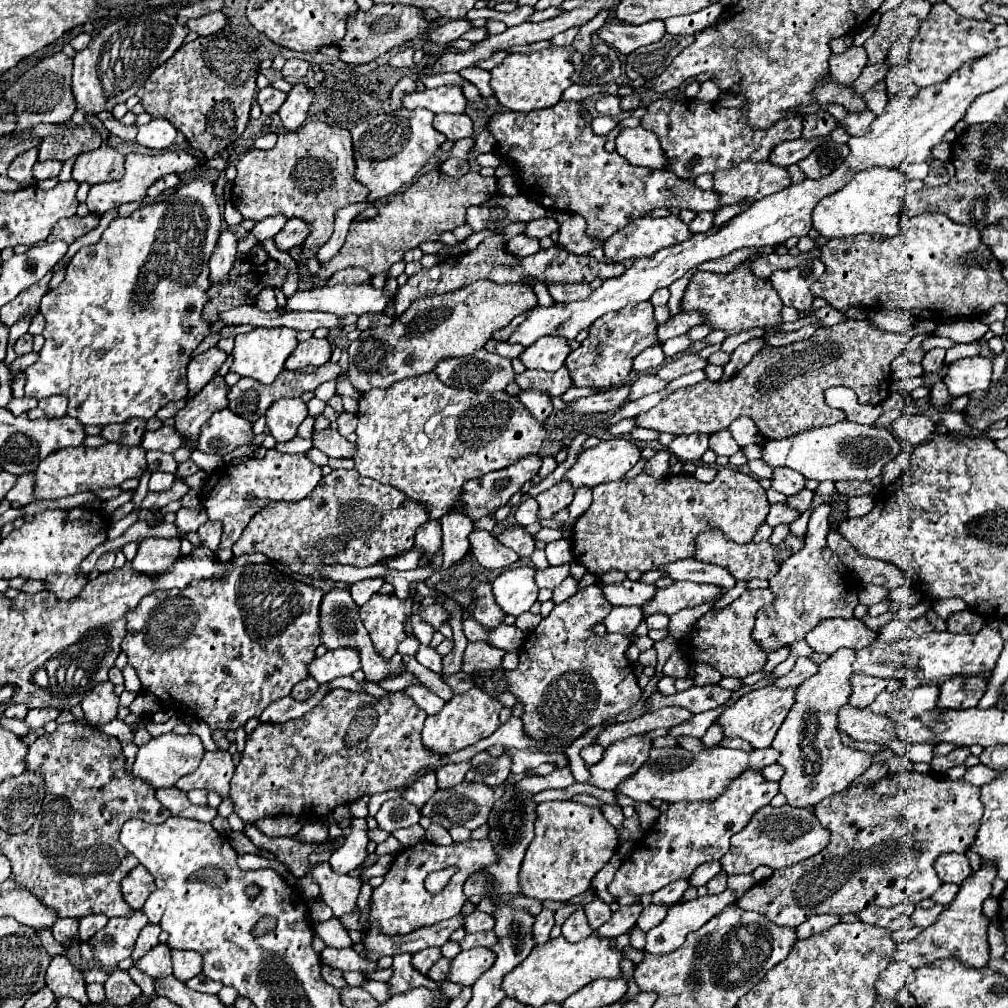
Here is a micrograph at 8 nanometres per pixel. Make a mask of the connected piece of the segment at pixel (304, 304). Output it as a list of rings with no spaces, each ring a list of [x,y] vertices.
[[[352,284],[352,286],[324,286],[310,290],[296,290],[282,308],[284,312],[330,312],[336,316],[346,314],[366,314],[382,312],[390,302],[390,294],[376,290],[372,284]]]

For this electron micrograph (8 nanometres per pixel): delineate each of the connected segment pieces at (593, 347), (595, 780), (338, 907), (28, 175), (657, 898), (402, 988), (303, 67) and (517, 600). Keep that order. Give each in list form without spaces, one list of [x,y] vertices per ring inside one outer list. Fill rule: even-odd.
[[[632,302],[630,306],[624,306],[618,312],[610,312],[598,318],[590,326],[588,338],[566,358],[566,368],[570,372],[574,386],[590,386],[590,388],[622,386],[632,370],[632,360],[636,358],[636,354],[640,354],[648,346],[658,344],[656,340],[658,326],[652,310],[654,308],[650,302]]]
[[[640,736],[618,740],[606,748],[606,754],[598,766],[590,766],[590,784],[606,790],[616,790],[620,782],[636,774],[648,760],[652,742]]]
[[[328,862],[310,864],[306,874],[310,874],[314,878],[314,882],[320,886],[322,900],[332,908],[336,918],[354,910],[356,898],[358,898],[360,886],[362,886],[360,878],[334,874]]]
[[[30,148],[22,154],[18,154],[12,164],[8,166],[8,176],[24,186],[32,186],[36,180],[34,180],[34,174],[32,174],[32,166],[36,164],[36,156],[38,156],[38,148]]]
[[[678,878],[678,880],[670,882],[668,886],[664,886],[662,890],[654,892],[654,894],[652,894],[652,902],[654,902],[654,904],[668,904],[668,906],[678,904],[688,888],[690,888],[688,880],[686,880],[686,878]]]
[[[408,952],[394,956],[394,964],[392,964],[394,976],[390,978],[392,994],[400,994],[400,992],[406,992],[406,990],[416,988],[416,986],[436,988],[436,982],[432,982],[424,974],[418,974],[418,970],[412,966],[410,960],[412,960],[412,954],[408,954]]]
[[[290,58],[284,68],[282,68],[282,74],[284,76],[294,76],[294,78],[304,78],[310,70],[310,62],[308,60],[302,60],[302,58]]]
[[[516,566],[502,572],[494,582],[494,596],[498,606],[506,614],[522,614],[530,610],[530,606],[536,602],[538,588],[536,588],[536,568],[534,566]]]

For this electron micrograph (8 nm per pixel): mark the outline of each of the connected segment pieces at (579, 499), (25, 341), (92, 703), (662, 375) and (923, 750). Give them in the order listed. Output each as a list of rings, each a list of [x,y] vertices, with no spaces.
[[[580,486],[578,490],[576,490],[576,496],[574,496],[574,502],[568,506],[568,512],[570,512],[570,520],[568,523],[563,524],[563,528],[561,532],[564,532],[567,527],[572,526],[572,522],[582,514],[582,512],[586,512],[586,508],[590,506],[590,502],[592,502],[592,490],[588,488],[588,486]]]
[[[24,334],[22,338],[18,338],[14,344],[14,352],[16,352],[16,356],[32,352],[32,334]]]
[[[110,682],[98,684],[84,700],[82,710],[90,726],[102,728],[118,716],[118,696],[112,692],[114,686]]]
[[[684,354],[684,356],[680,356],[680,358],[668,360],[660,370],[656,370],[656,376],[658,376],[660,380],[670,382],[670,380],[676,380],[676,378],[692,372],[692,370],[700,370],[700,368],[704,368],[706,364],[708,364],[708,362],[706,362],[706,360],[700,360],[696,354]]]
[[[912,744],[910,752],[908,752],[908,758],[916,764],[916,762],[930,762],[934,758],[934,744]]]

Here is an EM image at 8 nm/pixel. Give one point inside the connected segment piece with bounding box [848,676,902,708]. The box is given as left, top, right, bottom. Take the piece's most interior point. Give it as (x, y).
(866, 688)

